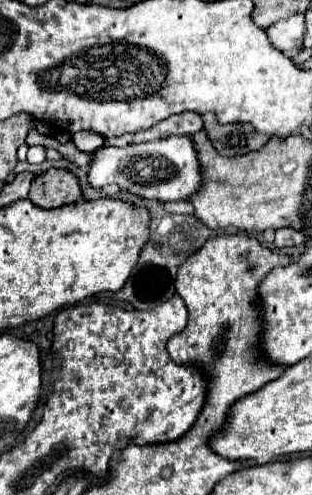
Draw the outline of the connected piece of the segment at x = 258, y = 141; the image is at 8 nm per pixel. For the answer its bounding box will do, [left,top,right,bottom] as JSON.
[203,113,269,157]

